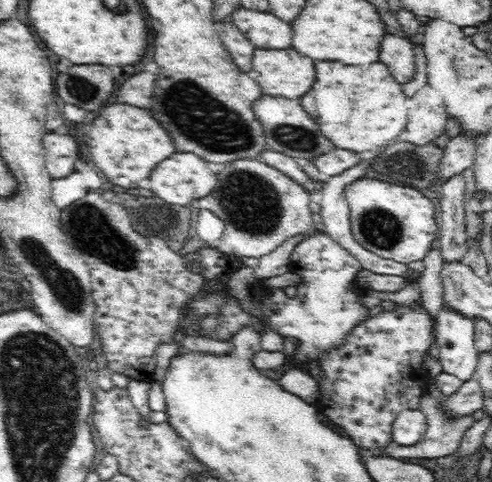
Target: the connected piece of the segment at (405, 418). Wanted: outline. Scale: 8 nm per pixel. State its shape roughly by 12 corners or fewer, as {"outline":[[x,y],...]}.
{"outline":[[402,409],[391,422],[391,440],[408,448],[424,436],[422,409]]}

